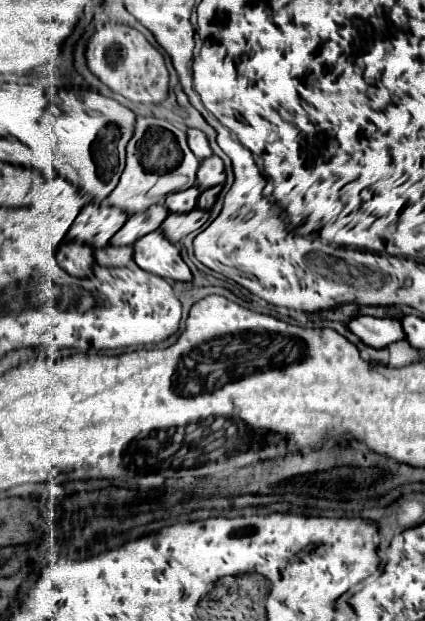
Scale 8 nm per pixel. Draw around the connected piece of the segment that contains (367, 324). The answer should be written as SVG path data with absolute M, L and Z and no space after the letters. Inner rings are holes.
M355 316L347 322L347 328L359 336L365 344L373 348L385 348L391 342L405 338L401 322L393 318L375 318L375 316Z

